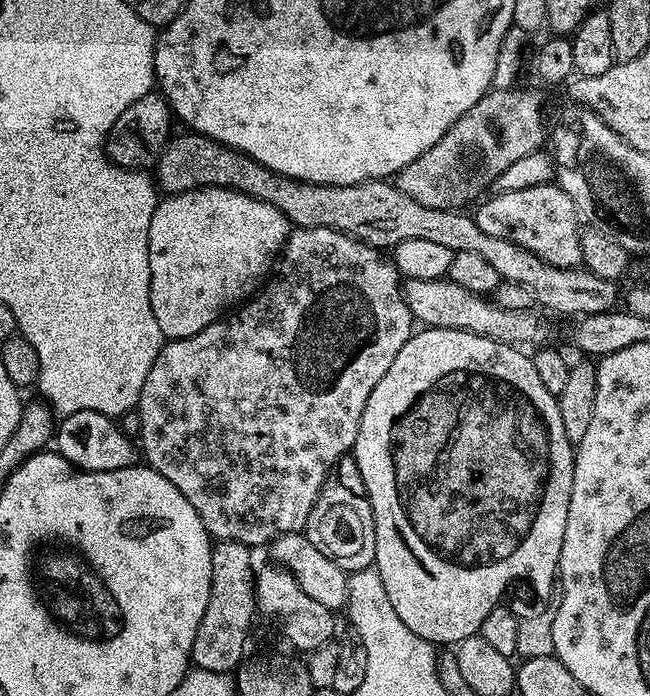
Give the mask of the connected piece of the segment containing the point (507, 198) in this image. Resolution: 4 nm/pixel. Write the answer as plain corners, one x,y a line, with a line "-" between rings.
549,182
538,186
526,186
526,190
496,192
488,198
489,200
474,212
478,227
486,230
486,234
522,246
555,268
581,267
581,217
570,194
566,194
566,190
562,190
559,184

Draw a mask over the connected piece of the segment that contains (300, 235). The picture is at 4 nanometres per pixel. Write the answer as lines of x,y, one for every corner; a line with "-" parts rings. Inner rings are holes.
293,227
278,260
280,280
269,279
251,297
252,301
249,299
241,303
235,310
221,316
198,334
181,340
168,340
161,348
158,358
154,358
154,366
150,366
146,382
142,382
142,394
138,405
138,413
140,412
138,448
143,459
144,456
148,459
145,460
147,467
162,474
162,478
166,478
166,482
174,485
186,498
186,502
190,502
190,506
198,510
198,518
202,518
202,526
213,541
233,540
249,546
257,546
256,544
268,546
282,534
303,533
310,518
310,510
314,510
314,502
318,502
318,494
326,482
328,473
341,458
355,449
362,410
366,410
366,402
374,386
382,382
386,370
390,370
394,358
398,358
398,350
406,346
414,331
414,321
404,301
402,277
391,259
383,260
380,256
383,256
381,249
372,248
360,240
355,240
353,236
347,236
333,228

